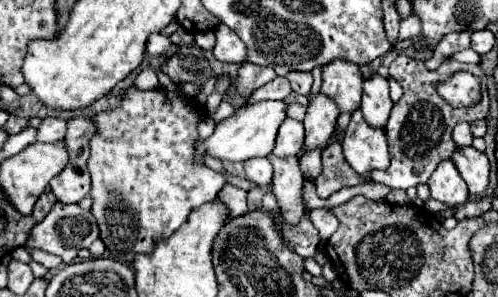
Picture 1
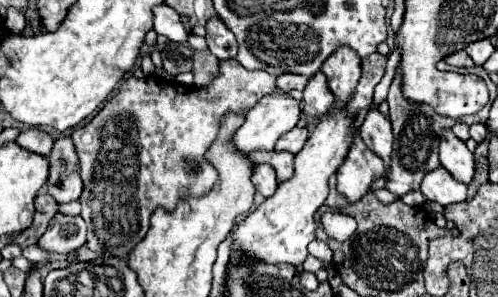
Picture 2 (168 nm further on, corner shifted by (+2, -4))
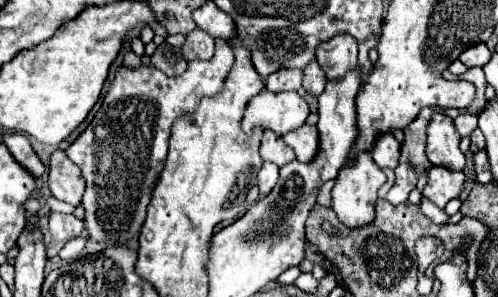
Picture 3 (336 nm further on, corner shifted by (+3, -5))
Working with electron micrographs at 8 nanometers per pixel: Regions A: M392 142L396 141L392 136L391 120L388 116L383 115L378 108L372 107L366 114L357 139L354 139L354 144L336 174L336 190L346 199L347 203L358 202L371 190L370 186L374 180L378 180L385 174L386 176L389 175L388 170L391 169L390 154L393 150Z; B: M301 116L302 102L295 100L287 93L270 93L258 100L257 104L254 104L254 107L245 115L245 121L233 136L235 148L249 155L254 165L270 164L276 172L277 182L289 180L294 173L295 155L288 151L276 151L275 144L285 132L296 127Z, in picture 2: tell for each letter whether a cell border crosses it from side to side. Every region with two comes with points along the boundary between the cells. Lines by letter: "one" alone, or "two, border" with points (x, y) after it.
A: two, border (358, 135), (383, 162), (385, 173)
B: two, border (275, 149), (255, 150), (249, 155)

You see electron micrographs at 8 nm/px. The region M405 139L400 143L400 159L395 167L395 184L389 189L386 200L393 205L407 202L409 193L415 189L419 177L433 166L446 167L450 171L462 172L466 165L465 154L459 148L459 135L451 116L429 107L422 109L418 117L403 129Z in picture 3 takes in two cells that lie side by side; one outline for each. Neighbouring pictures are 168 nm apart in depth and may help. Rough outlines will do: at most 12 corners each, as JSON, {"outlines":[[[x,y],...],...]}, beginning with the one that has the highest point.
{"outlines":[[[422,109],[403,129],[395,184],[386,197],[407,202],[417,179],[433,168],[427,126],[435,109]],[[435,110],[427,126],[431,164],[462,172],[466,157],[451,116]]]}

